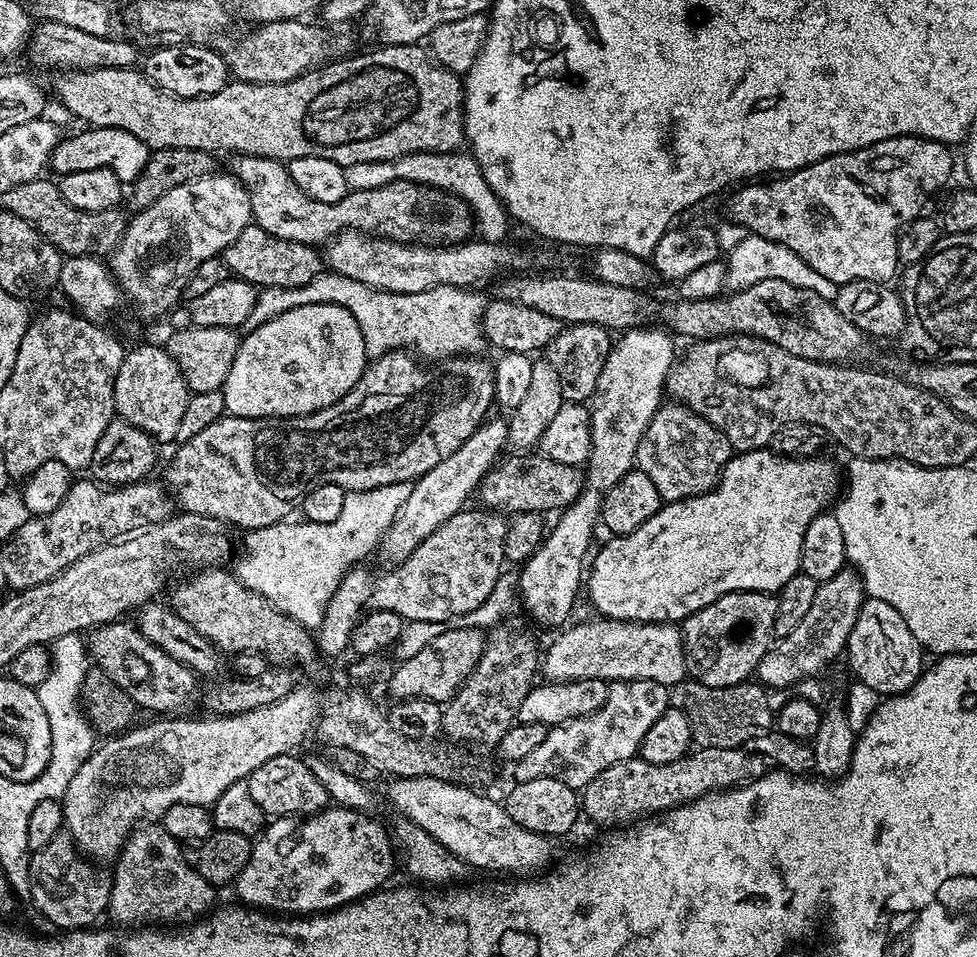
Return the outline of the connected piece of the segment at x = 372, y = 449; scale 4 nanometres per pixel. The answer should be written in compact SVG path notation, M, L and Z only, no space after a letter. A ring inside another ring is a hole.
M389 350L377 355L369 363L362 374L362 378L358 378L355 386L341 400L334 402L334 406L326 406L322 410L311 412L305 416L267 416L257 420L227 414L220 416L214 422L210 422L210 426L206 426L206 430L201 430L199 434L194 434L194 438L183 441L179 445L180 449L173 454L172 461L168 464L167 487L170 489L175 503L183 511L210 516L230 526L231 524L237 524L238 527L244 528L243 530L255 530L257 528L268 528L271 524L287 521L291 517L288 515L295 508L297 511L303 505L306 494L310 494L310 490L314 490L314 486L333 484L334 486L342 486L348 492L368 494L373 490L386 490L390 485L398 482L415 482L420 479L422 474L426 474L431 468L438 466L438 462L442 462L442 458L450 458L450 454L454 454L454 450L458 450L458 446L462 446L462 442L466 442L466 438L470 438L470 434L474 434L474 430L480 428L480 425L484 423L486 417L491 413L488 411L494 408L496 395L494 394L493 365L489 361L487 364L486 361L479 360L480 358L476 354L454 356L429 366L427 363L417 359L411 351Z

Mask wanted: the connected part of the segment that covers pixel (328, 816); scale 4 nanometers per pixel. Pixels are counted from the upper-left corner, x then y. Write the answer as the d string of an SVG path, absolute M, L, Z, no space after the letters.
M327 806L312 815L297 819L293 828L280 836L279 823L272 822L255 837L250 862L240 871L234 881L234 889L245 905L256 910L267 910L272 914L315 914L330 912L351 904L373 892L383 889L392 876L392 867L397 867L398 856L394 851L394 840L371 815L355 812L353 808Z

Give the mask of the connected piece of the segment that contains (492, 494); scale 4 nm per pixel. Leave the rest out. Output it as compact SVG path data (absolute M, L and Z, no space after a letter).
M512 454L512 457L501 459L496 467L484 477L483 484L478 489L478 496L484 499L483 507L495 510L501 514L515 514L517 512L543 512L545 514L559 513L570 507L575 499L582 494L585 473L575 464L563 464L551 460L549 456L539 454Z

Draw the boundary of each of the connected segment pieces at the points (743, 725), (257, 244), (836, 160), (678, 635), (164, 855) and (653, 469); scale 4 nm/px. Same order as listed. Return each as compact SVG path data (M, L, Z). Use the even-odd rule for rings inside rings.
M692 682L687 688L682 707L690 718L692 742L696 748L740 748L773 727L774 704L772 708L769 693L759 683L745 682L715 688Z
M255 222L246 226L238 238L222 254L222 262L237 280L245 280L260 288L297 288L314 282L322 273L322 256L315 247L293 240L283 240L274 234L266 234Z
M895 136L853 152L831 156L809 168L800 168L767 182L745 183L739 189L741 192L729 202L728 212L733 222L748 228L744 230L751 235L794 250L810 270L818 270L822 278L830 278L830 282L838 286L855 280L888 282L901 267L898 258L900 231L925 211L924 203L952 176L952 156L948 152L951 152L949 145L936 140Z
M595 619L589 624L565 627L565 632L543 649L545 681L566 684L569 680L649 680L665 686L685 683L688 671L684 634L675 623L635 624L629 620Z
M144 824L133 829L128 840L124 843L114 862L114 876L110 878L111 898L109 900L108 914L122 926L132 926L134 922L142 920L156 920L168 922L178 918L196 918L207 913L216 898L215 887L208 882L196 870L194 870L183 845L169 834L160 824Z
M664 402L649 420L645 433L638 442L635 458L635 467L654 482L654 487L658 489L661 501L671 502L674 500L685 500L701 496L715 488L720 480L722 470L732 459L734 449L732 443L727 440L721 432L706 418L702 418L694 410L690 410L686 405L679 402Z

